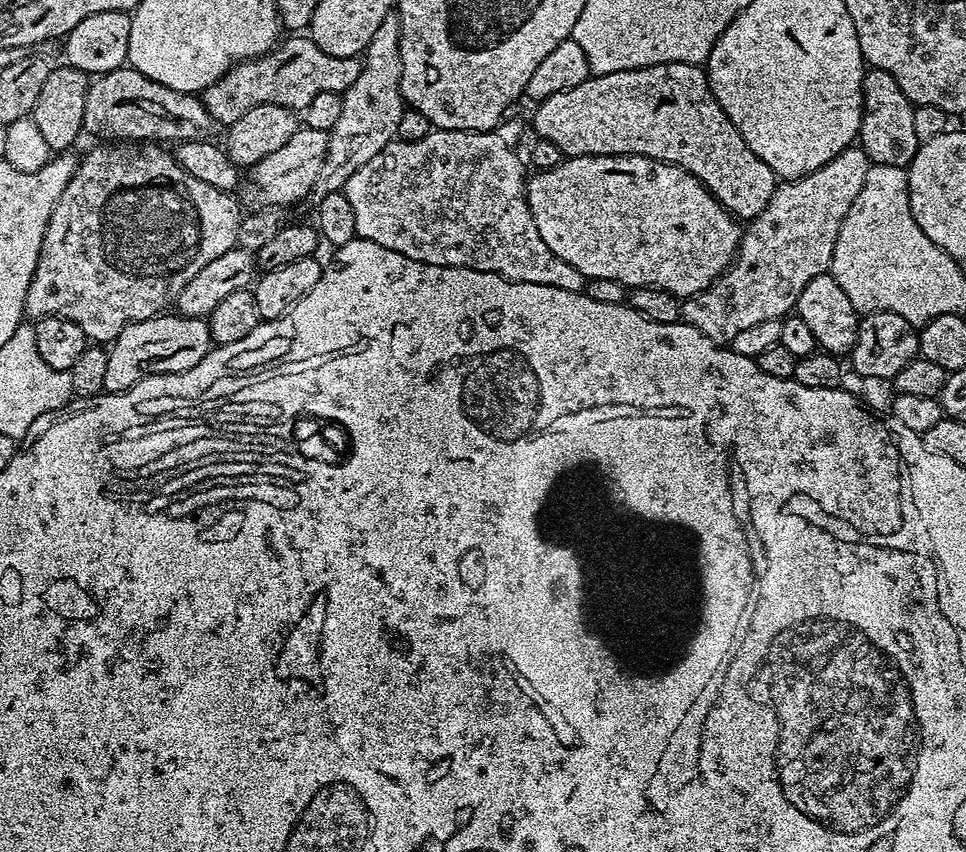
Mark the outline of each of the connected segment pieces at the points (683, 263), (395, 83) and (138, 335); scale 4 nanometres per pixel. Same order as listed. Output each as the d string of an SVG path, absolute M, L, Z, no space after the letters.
M570 156L558 166L545 172L537 171L532 175L529 175L526 180L528 205L530 214L534 218L534 226L538 226L538 234L542 234L542 242L546 242L546 246L550 246L550 250L554 250L554 254L558 254L562 262L570 262L570 266L574 266L574 270L581 272L588 280L610 278L614 282L622 282L629 289L661 288L678 298L687 298L712 285L727 270L740 248L742 228L737 217L722 207L708 193L706 186L698 182L698 178L694 178L694 174L673 164L645 156Z
M391 12L382 20L382 25L378 26L377 33L370 40L370 46L363 53L358 78L342 93L341 115L329 132L322 167L307 194L309 207L315 208L327 195L343 191L350 175L370 162L379 150L397 137L398 125L406 111L401 97L400 78L400 20L396 13Z
M168 315L151 316L149 320L134 322L126 326L126 330L122 330L116 340L111 341L107 349L105 393L125 392L148 376L185 372L198 366L198 362L202 362L202 358L206 358L206 354L212 351L214 345L207 319Z

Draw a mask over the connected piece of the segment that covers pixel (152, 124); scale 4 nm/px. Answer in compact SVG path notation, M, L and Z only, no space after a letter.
M125 66L101 73L89 83L83 126L87 135L110 142L176 144L205 139L214 128L214 121L197 95L172 90L136 68Z

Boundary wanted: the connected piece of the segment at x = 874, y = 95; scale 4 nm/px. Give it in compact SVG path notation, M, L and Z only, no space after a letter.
M869 67L862 81L864 117L860 123L859 147L863 148L872 164L907 168L921 146L917 131L914 130L915 107L902 94L902 86L886 74L886 70Z

